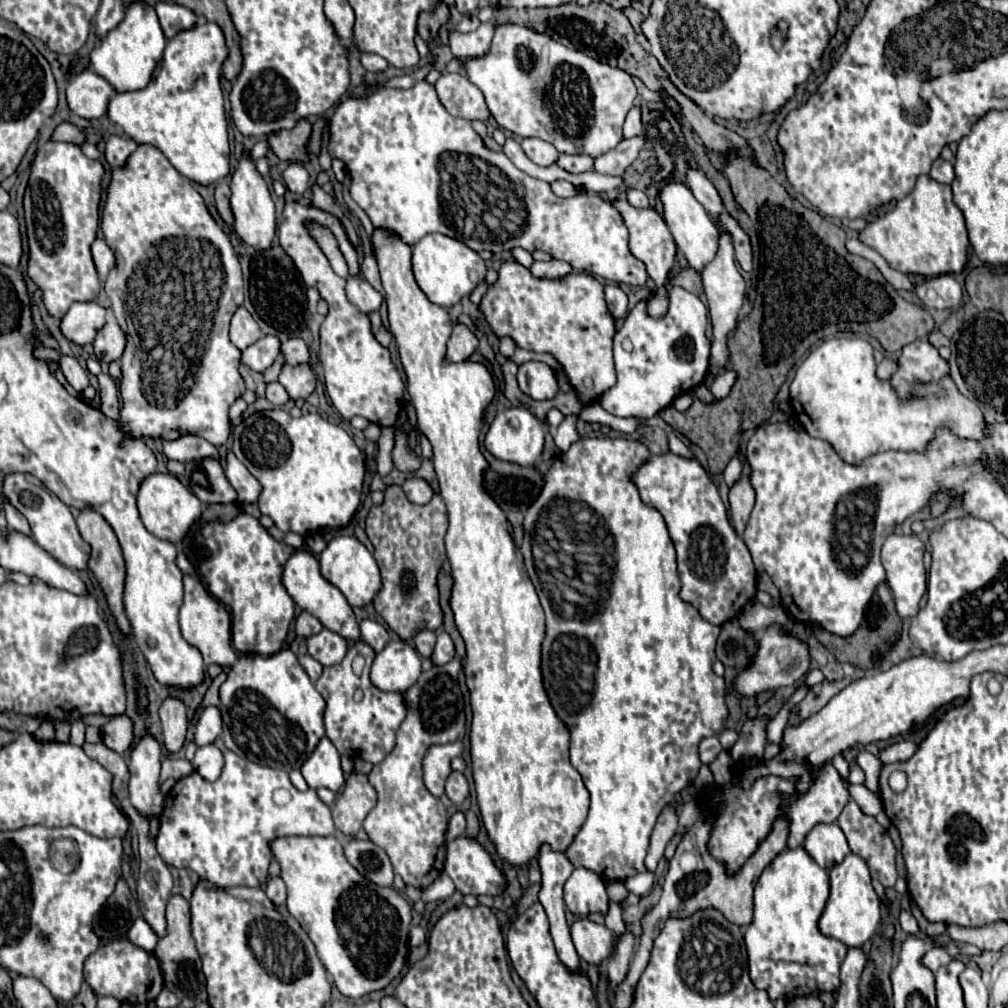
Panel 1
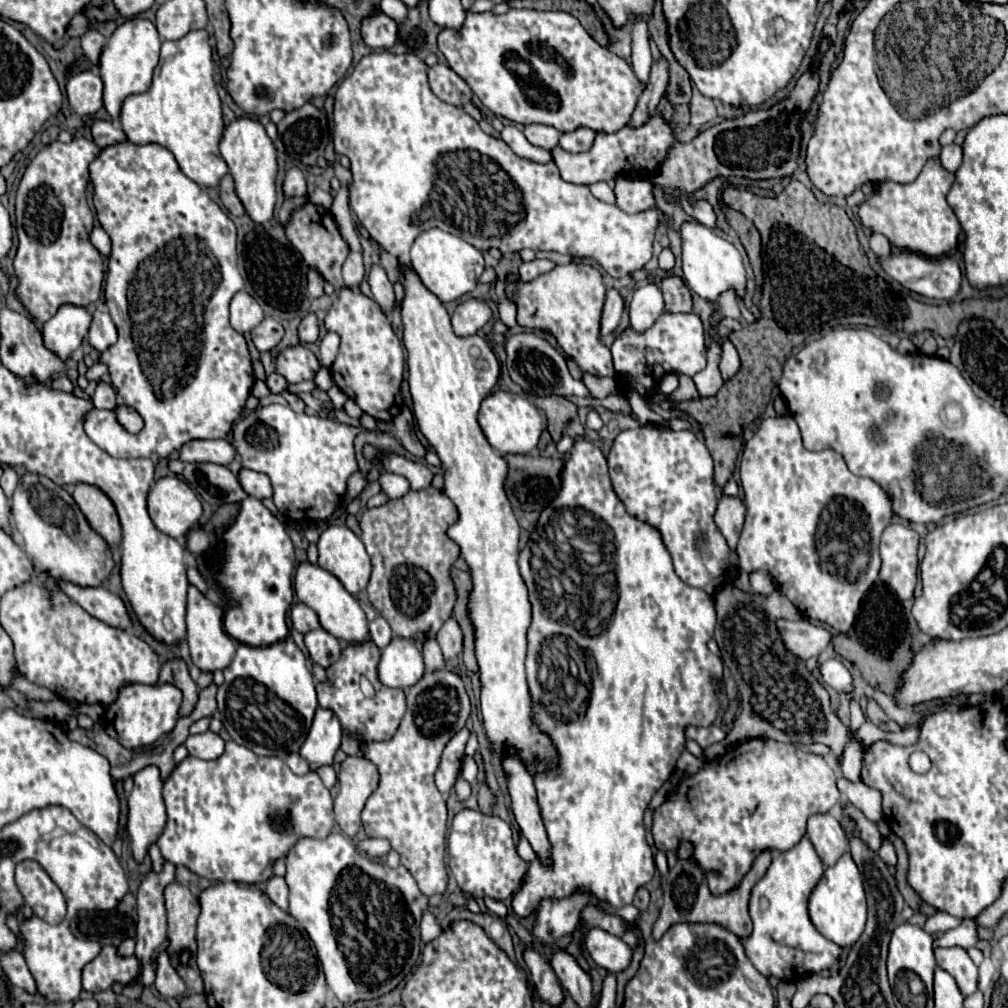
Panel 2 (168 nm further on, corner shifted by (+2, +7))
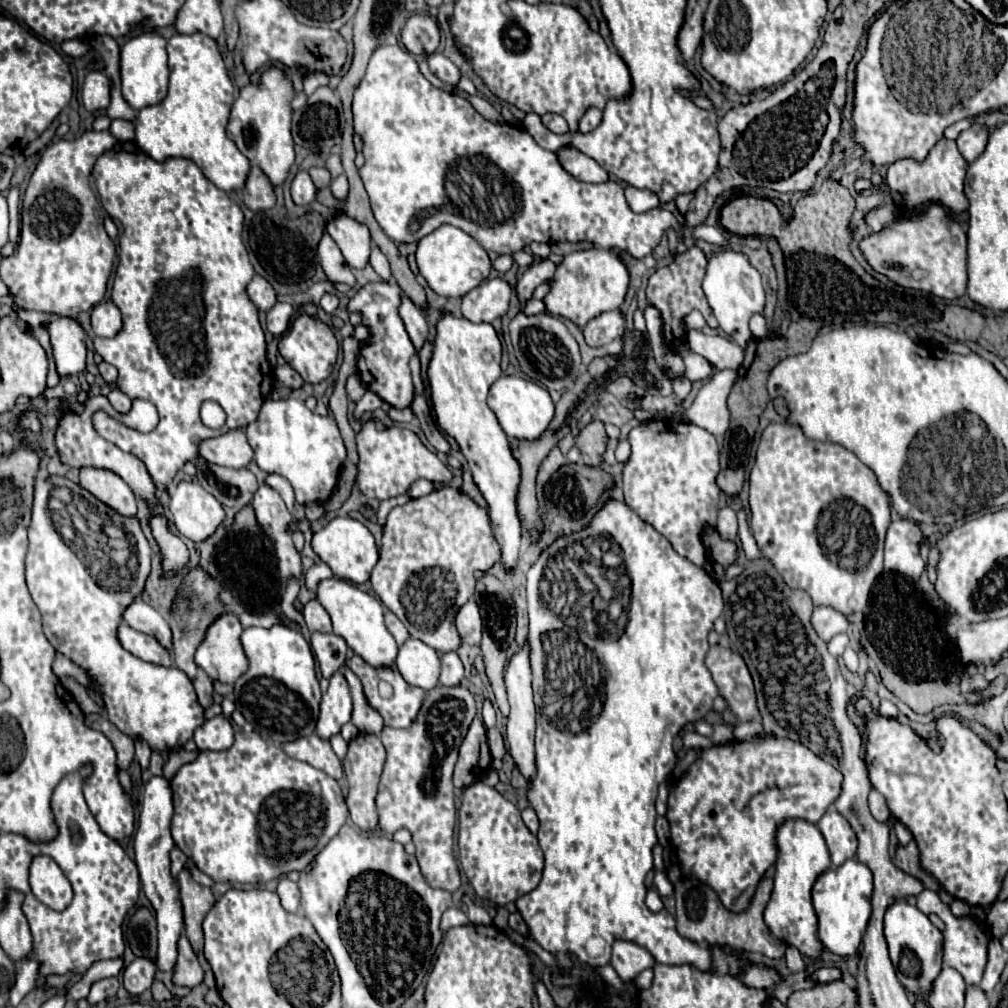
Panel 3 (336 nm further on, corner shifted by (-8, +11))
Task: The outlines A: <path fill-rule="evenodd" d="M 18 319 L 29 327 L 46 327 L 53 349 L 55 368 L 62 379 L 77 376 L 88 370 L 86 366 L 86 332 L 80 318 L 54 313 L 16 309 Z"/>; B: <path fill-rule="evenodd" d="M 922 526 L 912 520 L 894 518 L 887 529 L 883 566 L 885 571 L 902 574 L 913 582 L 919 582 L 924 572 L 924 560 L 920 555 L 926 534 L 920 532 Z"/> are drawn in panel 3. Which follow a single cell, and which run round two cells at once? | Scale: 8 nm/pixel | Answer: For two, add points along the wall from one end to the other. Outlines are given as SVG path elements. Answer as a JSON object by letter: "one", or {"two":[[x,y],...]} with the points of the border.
{"A":"one","B":"one"}

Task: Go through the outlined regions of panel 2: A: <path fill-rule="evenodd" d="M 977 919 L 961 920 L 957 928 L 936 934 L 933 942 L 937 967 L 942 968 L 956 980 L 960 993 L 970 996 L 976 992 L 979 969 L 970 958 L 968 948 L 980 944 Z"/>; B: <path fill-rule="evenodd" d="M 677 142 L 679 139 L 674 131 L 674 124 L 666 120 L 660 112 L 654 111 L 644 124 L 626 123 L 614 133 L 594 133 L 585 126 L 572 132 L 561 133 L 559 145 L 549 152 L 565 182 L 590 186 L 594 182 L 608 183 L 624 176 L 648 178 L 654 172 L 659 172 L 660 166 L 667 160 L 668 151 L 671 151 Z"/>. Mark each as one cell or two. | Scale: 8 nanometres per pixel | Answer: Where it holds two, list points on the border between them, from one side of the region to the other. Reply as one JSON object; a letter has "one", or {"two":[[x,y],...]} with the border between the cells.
{"A":{"two":[[934,948],[941,945],[959,944],[965,949]]},"B":{"two":[[595,133],[591,145],[583,151],[567,151],[558,145]]}}

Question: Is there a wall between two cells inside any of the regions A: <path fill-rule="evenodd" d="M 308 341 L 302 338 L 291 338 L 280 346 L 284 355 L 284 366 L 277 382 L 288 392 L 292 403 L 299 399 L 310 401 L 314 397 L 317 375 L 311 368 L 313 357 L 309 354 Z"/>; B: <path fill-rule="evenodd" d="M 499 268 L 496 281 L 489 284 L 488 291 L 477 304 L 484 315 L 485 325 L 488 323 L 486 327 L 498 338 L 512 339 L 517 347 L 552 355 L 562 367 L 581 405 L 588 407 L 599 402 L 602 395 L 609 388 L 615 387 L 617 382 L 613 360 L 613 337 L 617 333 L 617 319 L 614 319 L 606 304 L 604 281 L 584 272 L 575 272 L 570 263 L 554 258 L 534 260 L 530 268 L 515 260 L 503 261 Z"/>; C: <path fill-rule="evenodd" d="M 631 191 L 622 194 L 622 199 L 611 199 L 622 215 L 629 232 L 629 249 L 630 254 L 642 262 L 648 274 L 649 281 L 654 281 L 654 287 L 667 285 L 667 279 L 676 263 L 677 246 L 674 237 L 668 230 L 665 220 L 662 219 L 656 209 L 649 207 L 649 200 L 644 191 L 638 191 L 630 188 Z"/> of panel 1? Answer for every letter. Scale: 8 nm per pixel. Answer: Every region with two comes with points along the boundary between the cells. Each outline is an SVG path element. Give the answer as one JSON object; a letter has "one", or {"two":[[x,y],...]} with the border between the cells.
{"A":{"two":[[310,363],[301,363],[294,366],[284,364]]},"B":{"two":[[529,268],[535,276],[548,278],[557,278],[573,271]]},"C":{"two":[[625,194],[626,199],[634,206],[639,208],[648,207]]}}

